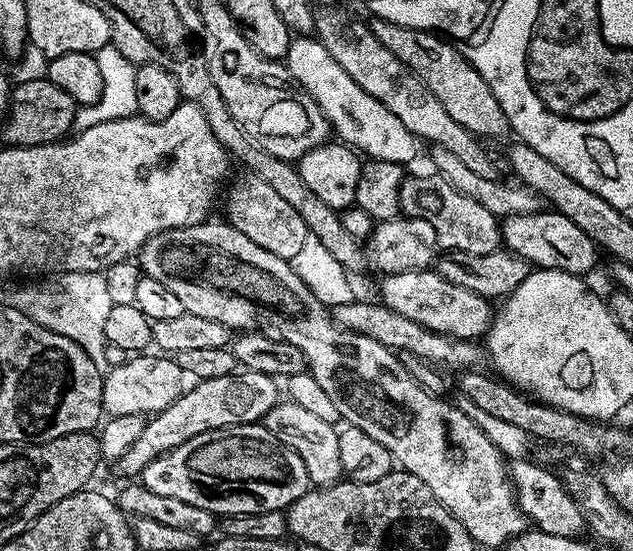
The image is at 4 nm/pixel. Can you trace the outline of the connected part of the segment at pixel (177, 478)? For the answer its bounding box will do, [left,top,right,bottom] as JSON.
[142,423,310,517]

